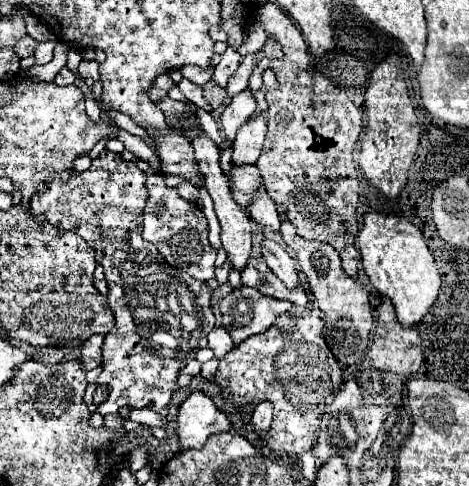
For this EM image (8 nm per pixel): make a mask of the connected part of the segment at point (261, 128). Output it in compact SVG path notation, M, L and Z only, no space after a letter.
M262 112L254 118L248 118L240 128L232 144L232 162L234 164L254 164L260 156L262 142L266 136L268 112Z

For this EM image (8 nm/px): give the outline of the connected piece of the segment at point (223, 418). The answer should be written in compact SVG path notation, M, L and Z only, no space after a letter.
M192 392L180 406L178 410L178 436L180 436L180 444L182 448L200 448L206 438L210 434L218 434L218 432L230 432L232 430L232 422L230 416L222 410L218 410L218 406L212 402L212 398L204 392Z

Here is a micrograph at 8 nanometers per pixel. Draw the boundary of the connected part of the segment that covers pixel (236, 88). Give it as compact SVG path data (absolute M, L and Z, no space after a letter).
M254 54L246 56L242 60L242 64L238 66L238 70L228 78L228 88L226 90L228 90L230 96L234 96L234 94L238 94L238 92L242 92L242 90L248 88L248 78L250 78L256 62L258 62L258 58Z

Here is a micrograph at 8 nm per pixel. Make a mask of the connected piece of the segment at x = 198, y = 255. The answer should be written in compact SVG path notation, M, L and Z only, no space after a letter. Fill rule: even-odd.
M154 172L154 174L146 176L148 200L146 200L146 208L144 208L144 216L142 216L142 224L144 224L142 238L146 242L152 242L172 268L206 282L206 280L214 278L214 270L216 270L216 266L214 266L216 252L212 250L212 246L208 242L206 216L202 214L198 204L180 198L174 188L168 188L164 184L164 180L166 180L166 174L162 174L162 172ZM158 202L164 202L164 214L160 214L160 216L156 216L152 212Z

